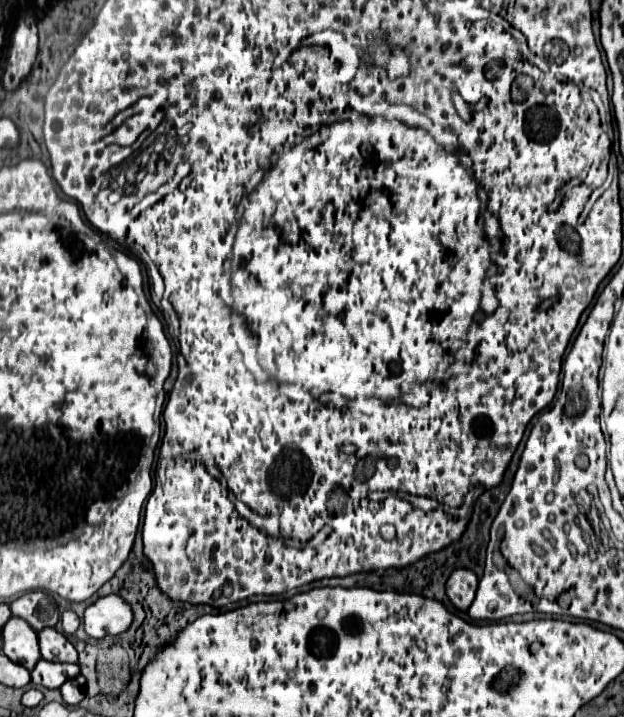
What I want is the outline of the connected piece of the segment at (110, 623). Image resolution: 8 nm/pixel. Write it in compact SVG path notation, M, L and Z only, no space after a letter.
M119 595L99 597L93 605L85 609L83 615L85 633L95 639L105 637L107 633L119 635L129 629L131 621L133 621L133 611Z

